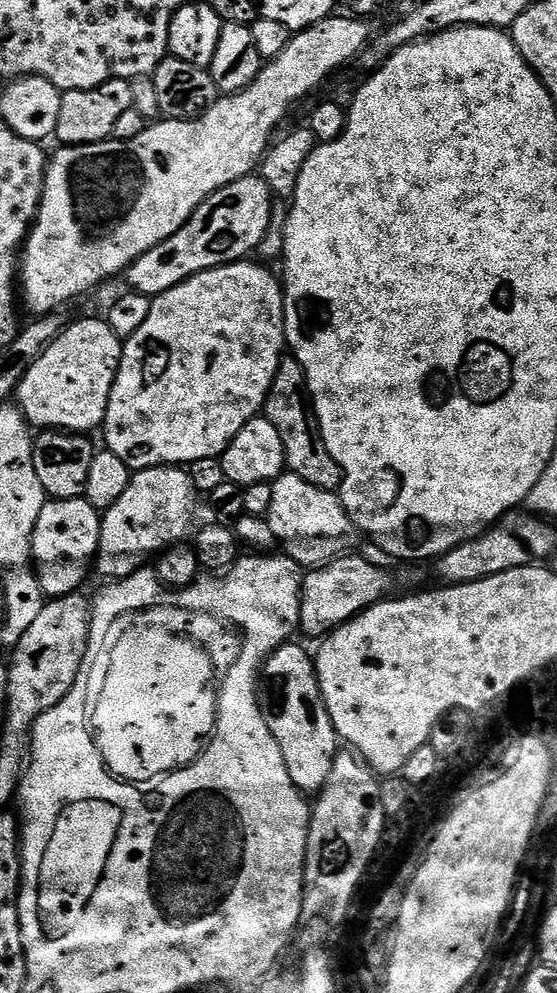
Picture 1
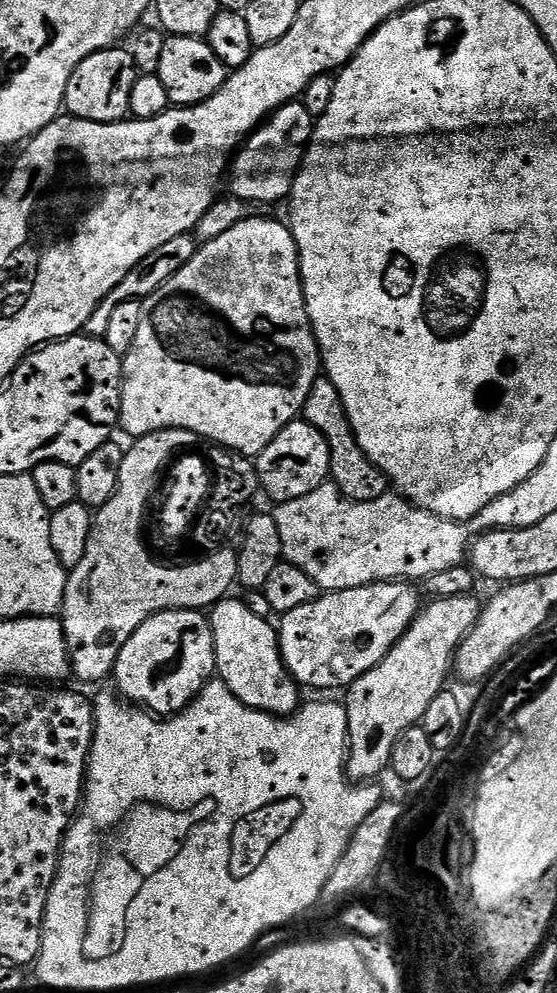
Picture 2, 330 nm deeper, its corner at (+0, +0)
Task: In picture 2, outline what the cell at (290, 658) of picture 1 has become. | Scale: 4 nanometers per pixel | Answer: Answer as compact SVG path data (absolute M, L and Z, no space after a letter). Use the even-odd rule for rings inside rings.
M225 598L210 609L219 679L246 706L277 718L291 717L302 703L302 688L284 665L277 629L248 609L243 599L232 599Z

